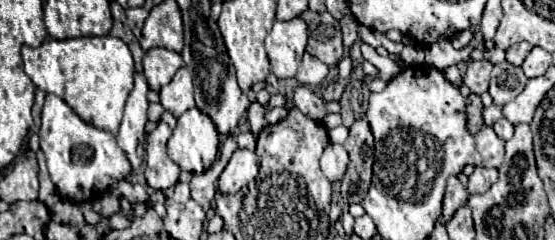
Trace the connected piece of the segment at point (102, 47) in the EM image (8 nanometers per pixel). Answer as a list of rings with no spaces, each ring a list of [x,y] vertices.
[[[113,36],[47,40],[39,48],[23,46],[23,68],[33,84],[49,94],[63,98],[87,124],[117,134],[123,108],[133,90],[133,56],[127,44]]]

